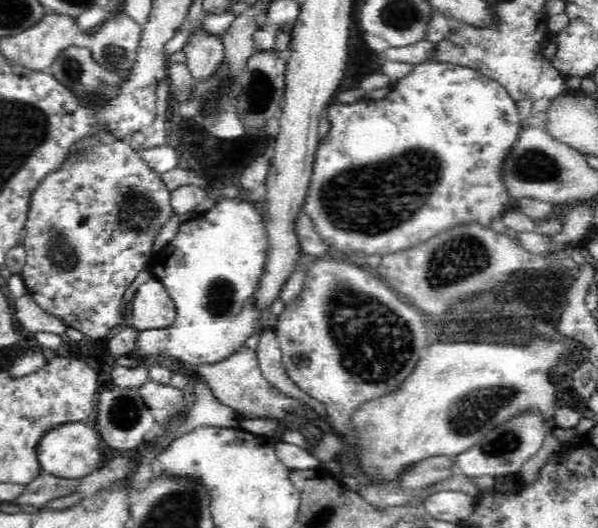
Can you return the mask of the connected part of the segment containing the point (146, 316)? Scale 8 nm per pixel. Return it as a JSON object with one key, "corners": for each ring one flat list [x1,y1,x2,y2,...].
{"corners":[[153,275,137,289,128,311,132,316,131,325,139,331,167,329,175,323,175,304]]}

